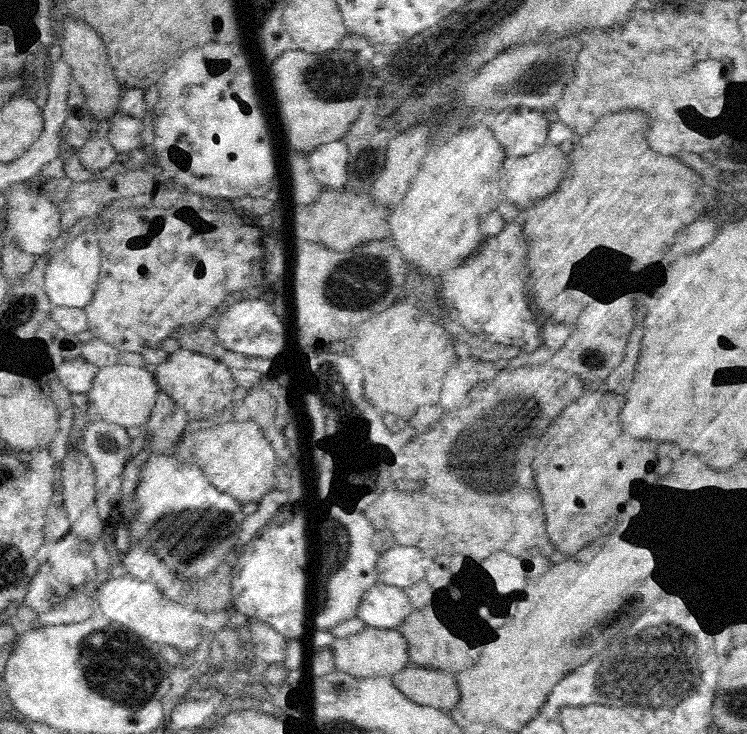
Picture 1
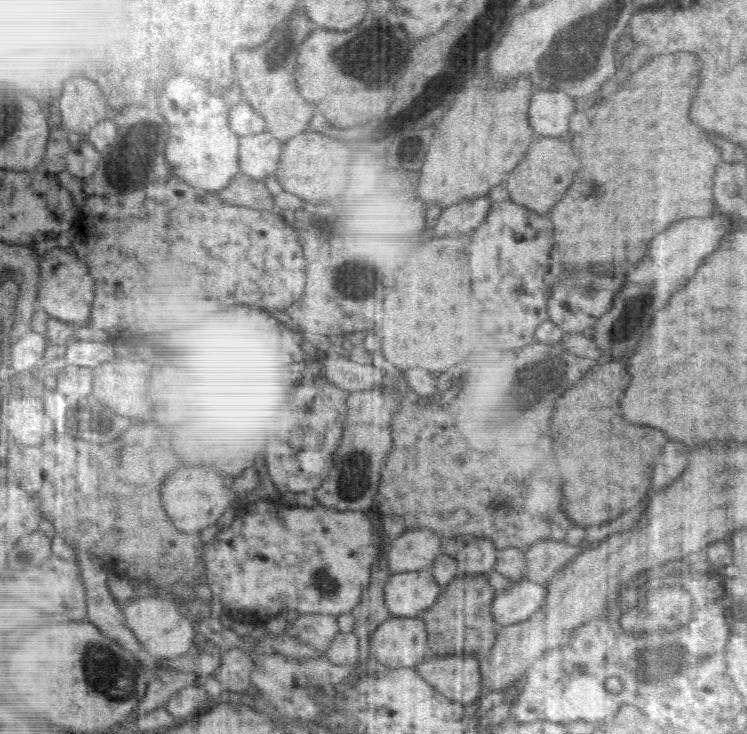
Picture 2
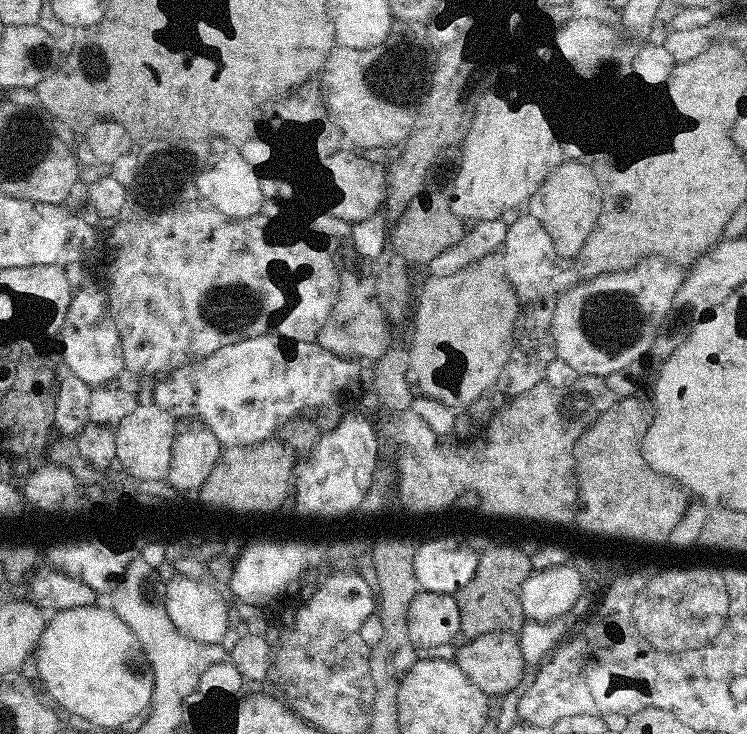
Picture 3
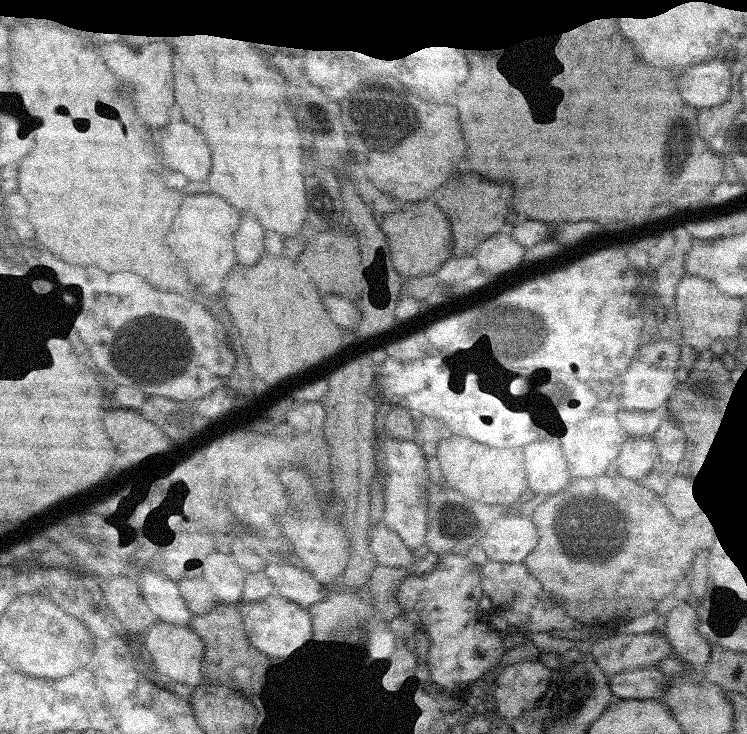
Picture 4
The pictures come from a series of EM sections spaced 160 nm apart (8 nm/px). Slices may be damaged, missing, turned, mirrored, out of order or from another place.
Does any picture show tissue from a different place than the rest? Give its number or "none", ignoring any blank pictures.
none

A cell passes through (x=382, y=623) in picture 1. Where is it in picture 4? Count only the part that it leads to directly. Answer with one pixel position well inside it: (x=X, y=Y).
(x=277, y=628)

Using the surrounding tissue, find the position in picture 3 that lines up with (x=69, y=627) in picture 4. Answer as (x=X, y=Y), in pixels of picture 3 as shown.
(x=656, y=593)

